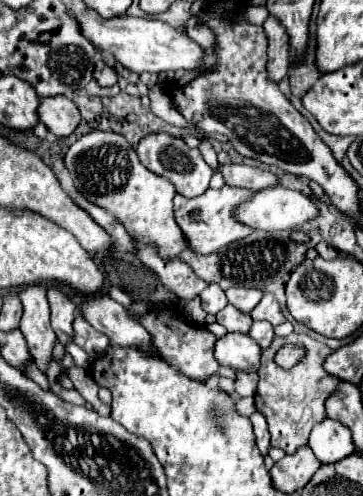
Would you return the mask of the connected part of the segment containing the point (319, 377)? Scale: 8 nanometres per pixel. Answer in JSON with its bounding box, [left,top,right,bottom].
[255,333,339,453]

